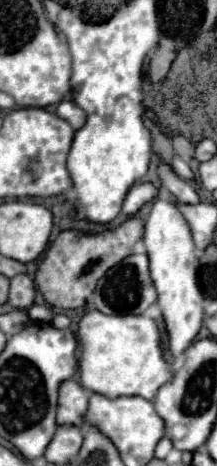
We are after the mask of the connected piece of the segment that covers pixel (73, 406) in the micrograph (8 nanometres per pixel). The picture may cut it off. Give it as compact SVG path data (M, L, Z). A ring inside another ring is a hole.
M67 379L59 385L59 405L57 423L59 425L83 425L83 415L87 411L89 393L75 381Z

